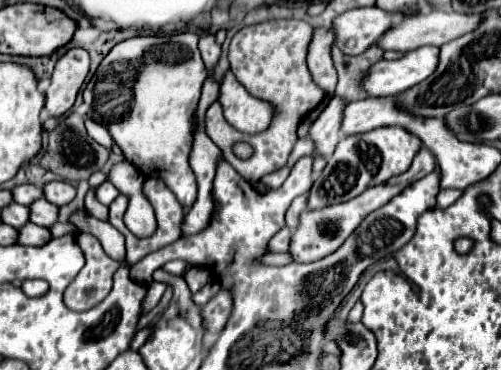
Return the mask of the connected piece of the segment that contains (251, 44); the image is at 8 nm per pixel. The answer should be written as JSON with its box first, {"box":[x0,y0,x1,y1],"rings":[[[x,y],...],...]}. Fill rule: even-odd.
{"box":[205,19,325,185],"rings":[[[277,19],[277,21],[263,21],[257,25],[243,27],[231,39],[229,45],[231,71],[253,97],[263,99],[273,107],[273,119],[271,125],[257,135],[241,133],[227,123],[222,106],[215,101],[205,113],[205,131],[211,137],[211,141],[221,149],[223,159],[231,163],[233,169],[251,185],[257,185],[263,175],[273,173],[275,169],[287,163],[287,157],[297,141],[295,129],[305,119],[305,115],[309,115],[309,111],[319,107],[321,101],[325,99],[325,91],[313,81],[305,63],[311,35],[313,35],[313,27],[305,21]],[[237,141],[247,141],[253,145],[255,153],[251,159],[243,161],[233,155],[231,147]]]}

